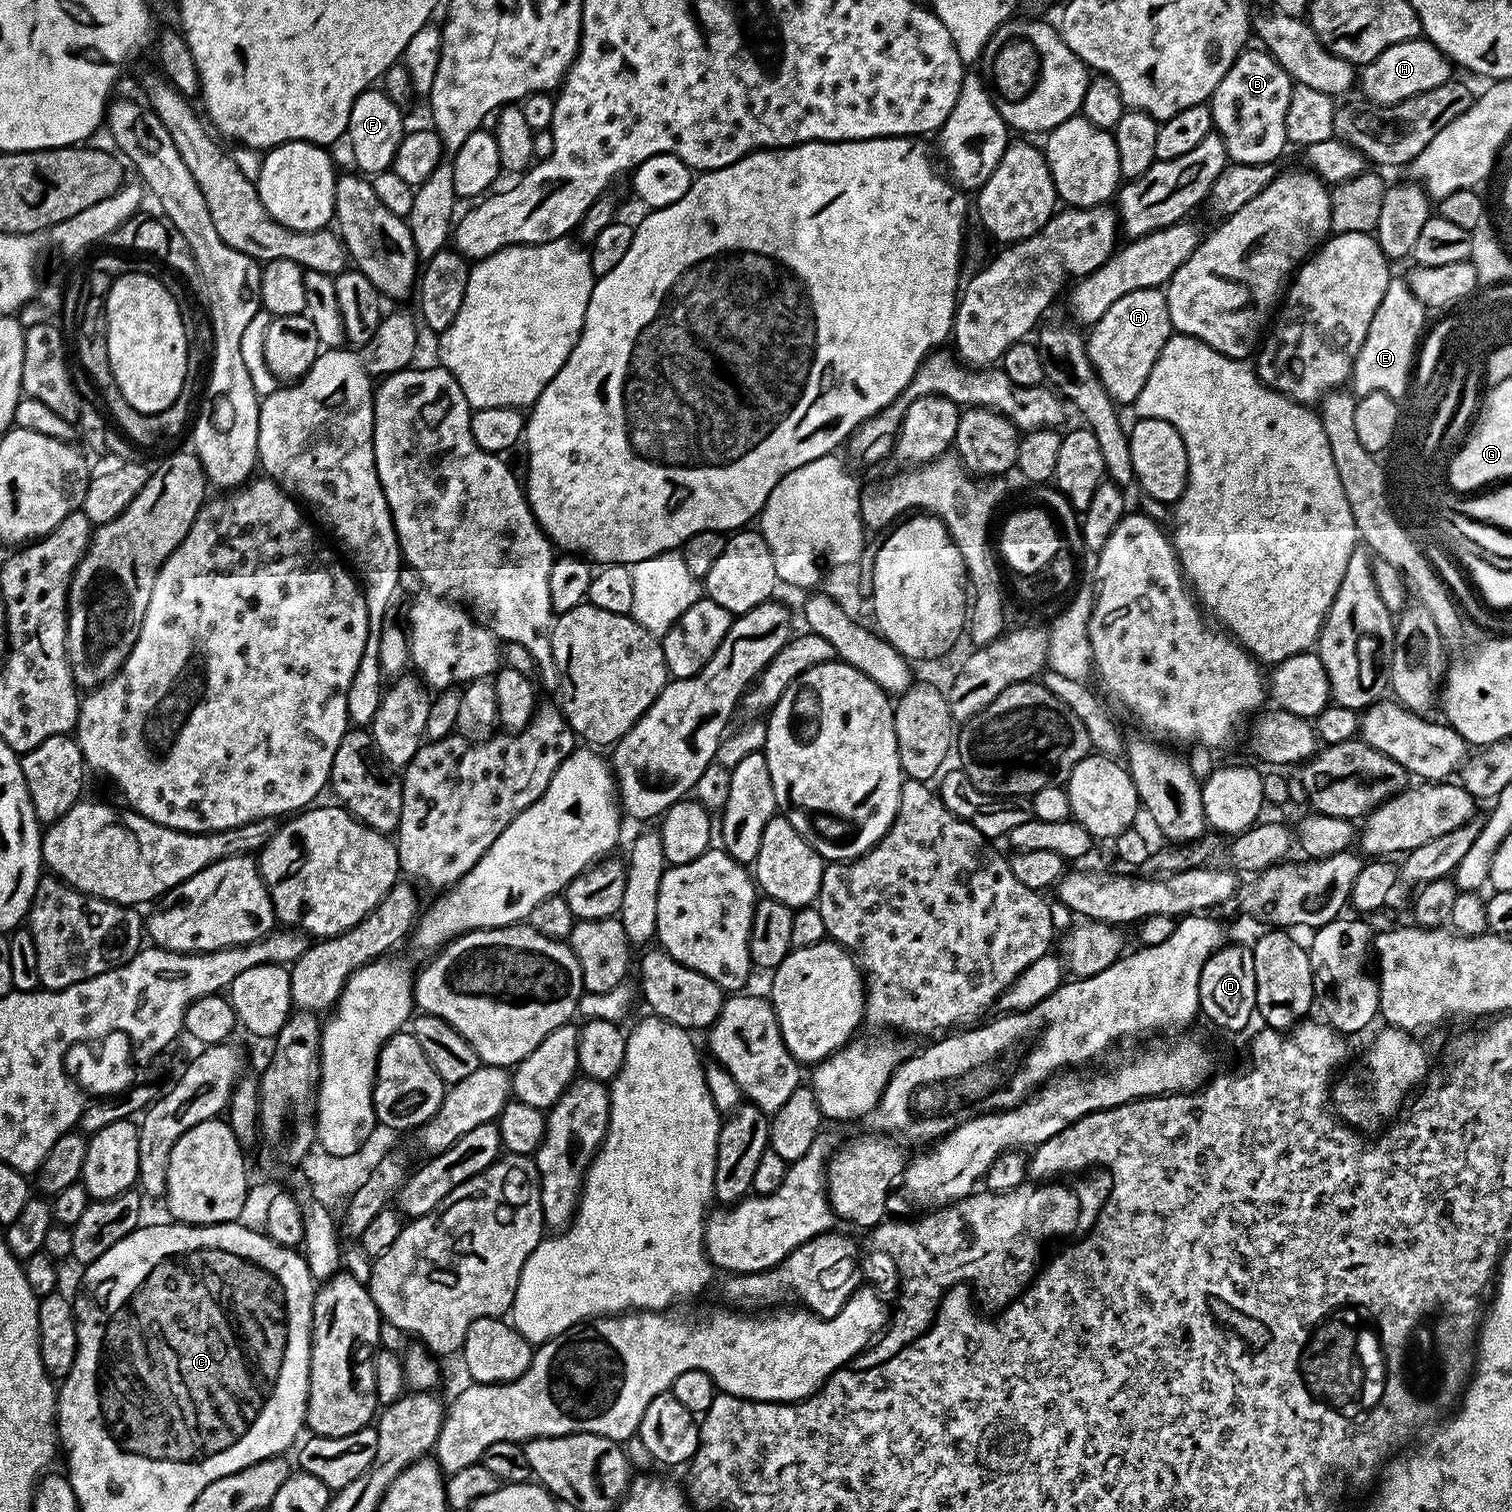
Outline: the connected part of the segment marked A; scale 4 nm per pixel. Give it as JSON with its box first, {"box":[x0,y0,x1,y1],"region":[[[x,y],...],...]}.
{"box":[1087,288,1174,406],"region":[[[1160,288],[1134,290],[1123,298],[1118,298],[1096,324],[1091,325],[1087,333],[1088,357],[1102,382],[1106,386],[1106,394],[1120,406],[1131,406],[1138,394],[1142,394],[1142,386],[1146,386],[1146,378],[1150,378],[1150,370],[1154,370],[1154,362],[1158,362],[1158,354],[1162,354],[1162,346],[1174,334],[1170,322],[1168,297]]]}

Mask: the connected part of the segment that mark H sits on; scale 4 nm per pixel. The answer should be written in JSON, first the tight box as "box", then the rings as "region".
{"box":[1358,38,1453,104],"region":[[[1423,38],[1398,42],[1382,50],[1378,58],[1363,65],[1358,72],[1359,83],[1364,83],[1364,92],[1368,95],[1365,97],[1373,104],[1397,104],[1426,90],[1434,90],[1434,86],[1442,86],[1453,76],[1452,61],[1438,50],[1438,46]]]}

